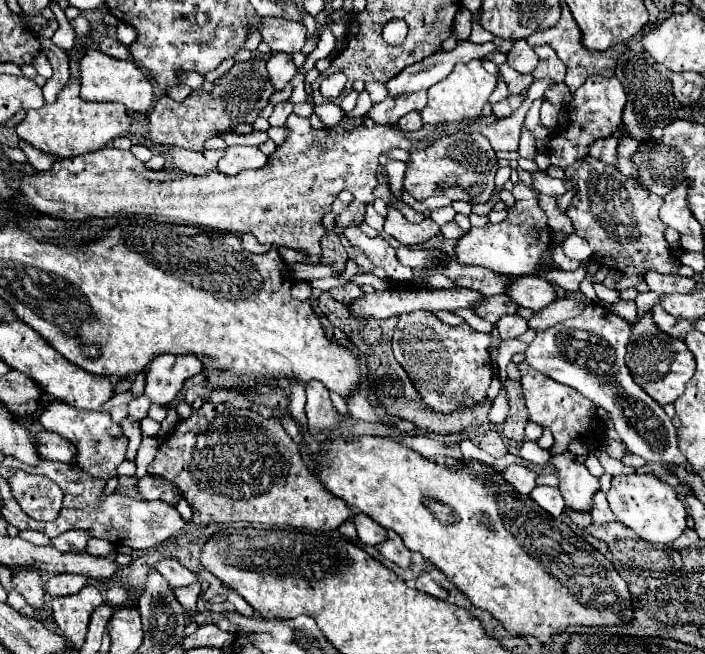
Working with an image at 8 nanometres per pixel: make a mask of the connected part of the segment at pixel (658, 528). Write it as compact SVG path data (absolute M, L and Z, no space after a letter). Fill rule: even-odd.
M634 472L628 476L614 476L612 486L608 490L608 504L624 526L632 528L640 538L652 544L670 544L686 528L686 508L678 500L674 488L668 482L662 482L650 474Z

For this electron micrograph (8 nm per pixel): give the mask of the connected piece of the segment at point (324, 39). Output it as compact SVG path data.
M328 17L316 48L306 56L305 64L302 67L304 74L314 68L318 60L326 58L335 50L337 39L330 30L329 24L331 22L331 18Z

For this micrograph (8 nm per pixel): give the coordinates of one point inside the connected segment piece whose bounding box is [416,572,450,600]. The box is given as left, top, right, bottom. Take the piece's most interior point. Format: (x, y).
(424, 583)

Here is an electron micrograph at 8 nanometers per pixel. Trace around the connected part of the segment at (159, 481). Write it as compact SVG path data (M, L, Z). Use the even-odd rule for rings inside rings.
M144 476L138 480L136 490L142 494L144 500L162 500L166 504L176 504L182 500L182 494L176 492L172 482L166 482L164 478L154 478L154 476Z

